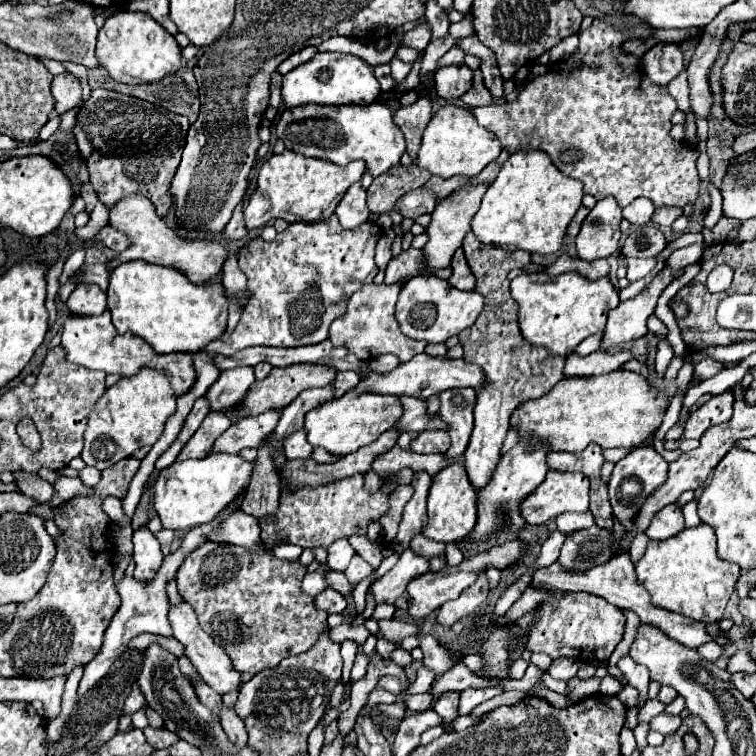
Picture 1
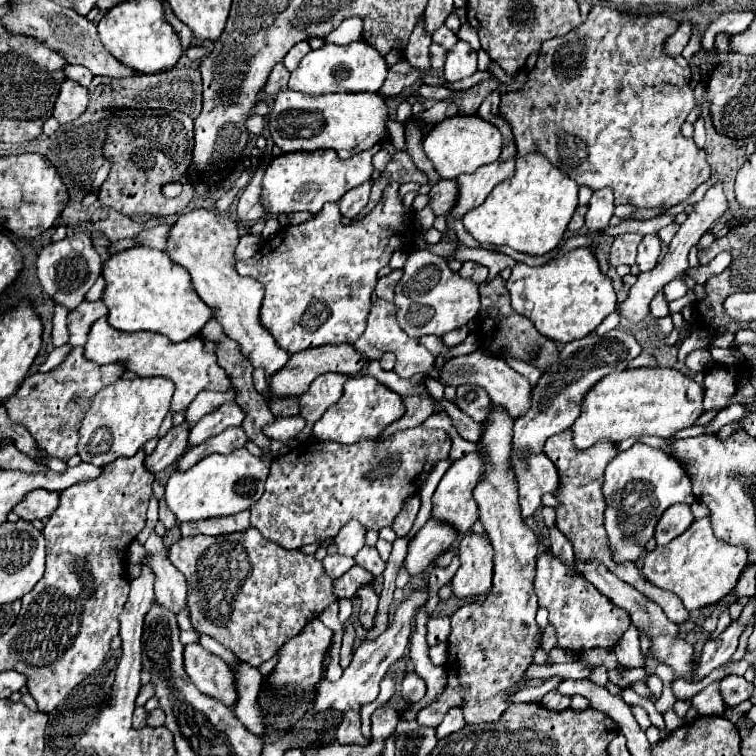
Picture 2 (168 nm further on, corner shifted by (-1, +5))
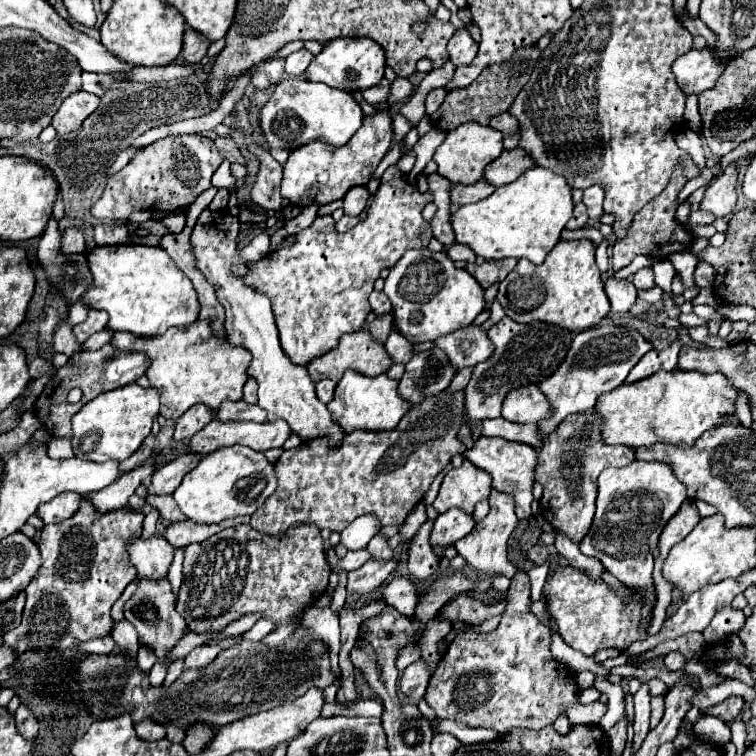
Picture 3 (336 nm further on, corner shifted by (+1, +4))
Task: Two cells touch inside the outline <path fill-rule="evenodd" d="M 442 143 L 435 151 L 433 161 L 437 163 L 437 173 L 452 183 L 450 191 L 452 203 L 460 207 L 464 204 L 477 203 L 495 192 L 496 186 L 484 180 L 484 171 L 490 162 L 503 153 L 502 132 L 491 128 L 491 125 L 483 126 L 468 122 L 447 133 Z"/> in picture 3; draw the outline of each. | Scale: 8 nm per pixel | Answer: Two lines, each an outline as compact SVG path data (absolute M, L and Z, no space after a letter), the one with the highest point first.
M474 122L458 126L456 130L447 133L442 143L435 151L433 161L437 163L437 173L447 178L452 185L470 185L484 179L487 165L499 158L504 150L502 132L491 128L491 125L483 126Z
M478 180L475 184L454 184L450 191L450 200L460 207L464 204L477 203L495 192L496 186L489 184L487 180Z

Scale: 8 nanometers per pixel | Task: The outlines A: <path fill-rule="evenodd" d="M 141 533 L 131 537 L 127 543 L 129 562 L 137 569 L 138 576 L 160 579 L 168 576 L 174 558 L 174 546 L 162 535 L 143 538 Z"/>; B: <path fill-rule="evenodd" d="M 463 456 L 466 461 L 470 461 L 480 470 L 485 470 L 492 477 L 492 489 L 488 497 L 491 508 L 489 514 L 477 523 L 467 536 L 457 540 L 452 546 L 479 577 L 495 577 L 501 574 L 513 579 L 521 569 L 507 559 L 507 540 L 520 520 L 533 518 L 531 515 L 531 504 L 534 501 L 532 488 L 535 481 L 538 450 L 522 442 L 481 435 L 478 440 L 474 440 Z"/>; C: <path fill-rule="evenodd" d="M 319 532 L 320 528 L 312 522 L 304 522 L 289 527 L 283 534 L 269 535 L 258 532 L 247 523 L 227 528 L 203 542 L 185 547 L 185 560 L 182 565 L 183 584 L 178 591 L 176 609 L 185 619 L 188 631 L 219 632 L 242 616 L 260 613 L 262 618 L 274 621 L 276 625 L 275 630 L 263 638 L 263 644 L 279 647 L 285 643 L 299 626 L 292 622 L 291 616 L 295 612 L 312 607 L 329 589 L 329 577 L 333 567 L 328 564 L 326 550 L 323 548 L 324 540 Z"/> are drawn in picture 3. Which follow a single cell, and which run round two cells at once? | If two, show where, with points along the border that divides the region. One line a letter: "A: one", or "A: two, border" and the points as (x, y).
A: one
B: two, border (492, 487), (508, 493), (513, 498), (514, 511), (519, 521)
C: one

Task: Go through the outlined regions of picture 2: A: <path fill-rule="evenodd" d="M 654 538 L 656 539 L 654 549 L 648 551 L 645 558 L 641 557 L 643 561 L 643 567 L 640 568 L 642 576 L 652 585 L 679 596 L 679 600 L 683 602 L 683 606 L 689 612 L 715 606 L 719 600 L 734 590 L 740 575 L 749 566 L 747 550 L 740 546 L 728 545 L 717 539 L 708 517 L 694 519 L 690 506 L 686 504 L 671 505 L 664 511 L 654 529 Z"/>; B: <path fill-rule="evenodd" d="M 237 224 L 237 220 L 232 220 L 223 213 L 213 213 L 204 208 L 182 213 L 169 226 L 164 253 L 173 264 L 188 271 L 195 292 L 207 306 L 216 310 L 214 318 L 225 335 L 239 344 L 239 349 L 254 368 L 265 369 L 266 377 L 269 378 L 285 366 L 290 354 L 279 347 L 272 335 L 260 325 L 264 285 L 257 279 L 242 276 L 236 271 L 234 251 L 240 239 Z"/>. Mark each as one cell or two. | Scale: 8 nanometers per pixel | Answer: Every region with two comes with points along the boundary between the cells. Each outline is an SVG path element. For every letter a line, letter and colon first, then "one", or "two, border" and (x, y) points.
A: two, border (694, 519), (686, 529), (669, 542), (656, 545)
B: one

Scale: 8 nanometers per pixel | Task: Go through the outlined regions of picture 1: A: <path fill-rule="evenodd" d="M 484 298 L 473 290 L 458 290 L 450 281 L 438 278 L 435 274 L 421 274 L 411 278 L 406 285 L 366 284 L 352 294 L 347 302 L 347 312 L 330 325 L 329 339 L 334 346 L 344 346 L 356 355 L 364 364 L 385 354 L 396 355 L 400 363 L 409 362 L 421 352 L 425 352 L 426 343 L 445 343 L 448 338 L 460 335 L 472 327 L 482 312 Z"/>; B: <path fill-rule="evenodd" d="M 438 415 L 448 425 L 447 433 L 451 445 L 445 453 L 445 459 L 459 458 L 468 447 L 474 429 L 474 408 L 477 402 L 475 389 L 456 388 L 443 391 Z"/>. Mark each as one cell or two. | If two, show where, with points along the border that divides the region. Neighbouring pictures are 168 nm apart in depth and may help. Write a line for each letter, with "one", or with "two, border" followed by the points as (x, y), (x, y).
A: two, border (401, 285), (394, 307), (395, 320), (399, 329), (405, 335), (422, 340), (425, 343)
B: one

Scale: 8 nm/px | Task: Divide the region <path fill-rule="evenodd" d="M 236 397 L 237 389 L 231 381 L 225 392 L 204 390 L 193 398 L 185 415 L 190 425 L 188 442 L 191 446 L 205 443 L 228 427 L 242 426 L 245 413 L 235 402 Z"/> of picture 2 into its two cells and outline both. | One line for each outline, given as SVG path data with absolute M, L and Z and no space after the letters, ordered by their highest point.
M232 381L225 392L204 390L202 393L198 393L189 407L186 408L186 421L190 427L193 427L203 416L211 413L214 409L221 407L223 404L235 402L236 397L237 389Z
M236 402L223 404L190 427L188 442L191 446L201 445L228 427L242 426L243 420L245 420L244 409Z

